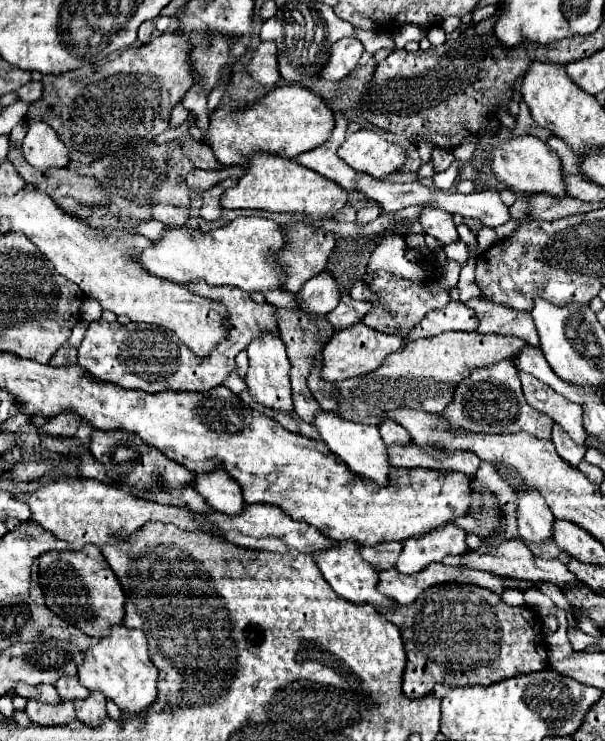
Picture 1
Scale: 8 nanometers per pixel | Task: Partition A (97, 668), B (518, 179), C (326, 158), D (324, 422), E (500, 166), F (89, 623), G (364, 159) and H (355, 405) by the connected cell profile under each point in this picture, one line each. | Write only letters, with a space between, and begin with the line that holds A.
A
B E
C
D
F
G
H

